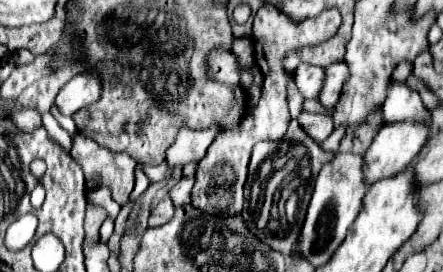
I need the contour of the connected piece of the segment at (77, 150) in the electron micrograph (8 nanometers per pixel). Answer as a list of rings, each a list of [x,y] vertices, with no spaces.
[[[74,135],[70,157],[84,169],[86,179],[100,175],[102,185],[112,189],[112,197],[120,205],[126,205],[130,201],[130,193],[134,187],[134,169],[136,169],[136,161],[130,155],[108,153],[94,139]]]

